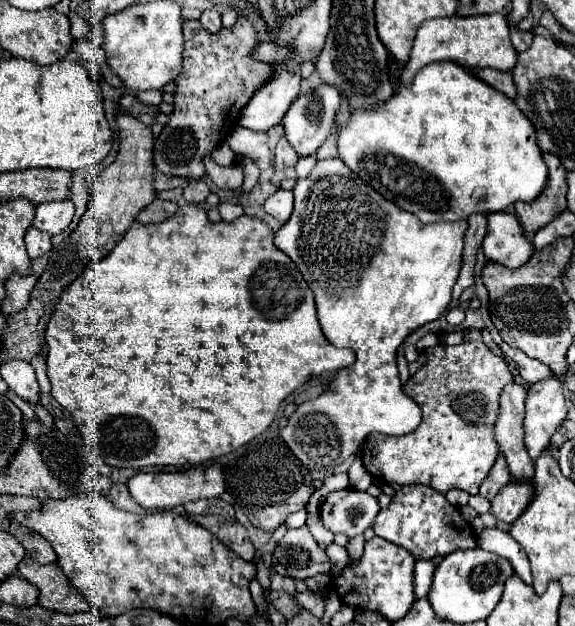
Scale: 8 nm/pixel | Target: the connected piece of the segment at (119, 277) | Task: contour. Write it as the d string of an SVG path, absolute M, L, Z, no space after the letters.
M186 204L186 206L182 206L182 208L176 212L176 216L172 216L172 218L168 218L168 220L164 220L164 222L160 222L160 224L148 224L148 226L144 226L144 224L140 224L140 222L134 222L134 224L130 226L130 230L124 234L124 238L114 246L114 250L112 250L106 258L102 258L102 260L98 260L98 262L94 262L94 264L88 264L88 266L84 268L84 272L80 274L80 278L74 280L74 284L70 284L70 288L66 288L66 292L62 294L56 312L52 314L52 318L50 318L50 322L48 322L46 342L48 342L48 358L46 358L46 364L48 364L48 378L50 378L50 382L52 382L52 396L72 414L72 418L74 418L74 422L76 422L80 434L98 450L98 454L102 456L102 460L104 460L106 464L118 466L118 468L146 468L146 466L158 466L158 464L160 464L160 466L166 466L166 464L172 464L172 466L190 464L194 466L200 465L202 462L206 462L206 460L212 460L212 458L226 456L226 454L234 452L236 448L248 444L252 438L260 436L260 434L272 424L272 420L274 420L274 416L276 416L278 406L282 404L282 400L284 400L286 396L290 396L296 388L300 388L306 380L310 380L312 376L318 376L318 374L322 374L322 372L328 372L328 370L346 368L346 366L354 364L354 360L356 360L356 358L354 358L354 352L352 352L350 348L336 348L336 346L332 346L332 344L326 340L326 336L324 336L322 330L320 330L318 318L316 318L316 306L314 306L314 294L312 294L312 290L308 288L306 280L304 280L302 274L298 272L296 264L294 264L282 250L278 250L278 248L274 246L274 232L272 232L262 220L252 218L252 216L240 216L240 218L234 220L234 222L216 222L216 224L214 224L214 222L208 220L206 210L204 210L202 206L196 206L196 204Z

